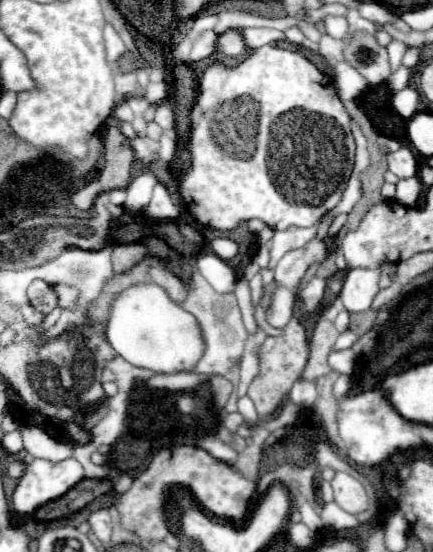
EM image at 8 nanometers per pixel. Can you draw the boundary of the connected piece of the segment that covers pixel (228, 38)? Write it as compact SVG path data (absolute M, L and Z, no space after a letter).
M229 29L229 31L219 35L215 53L223 55L223 57L229 57L229 59L237 59L237 57L243 57L247 53L247 49L249 47L245 45L243 35L237 29Z

